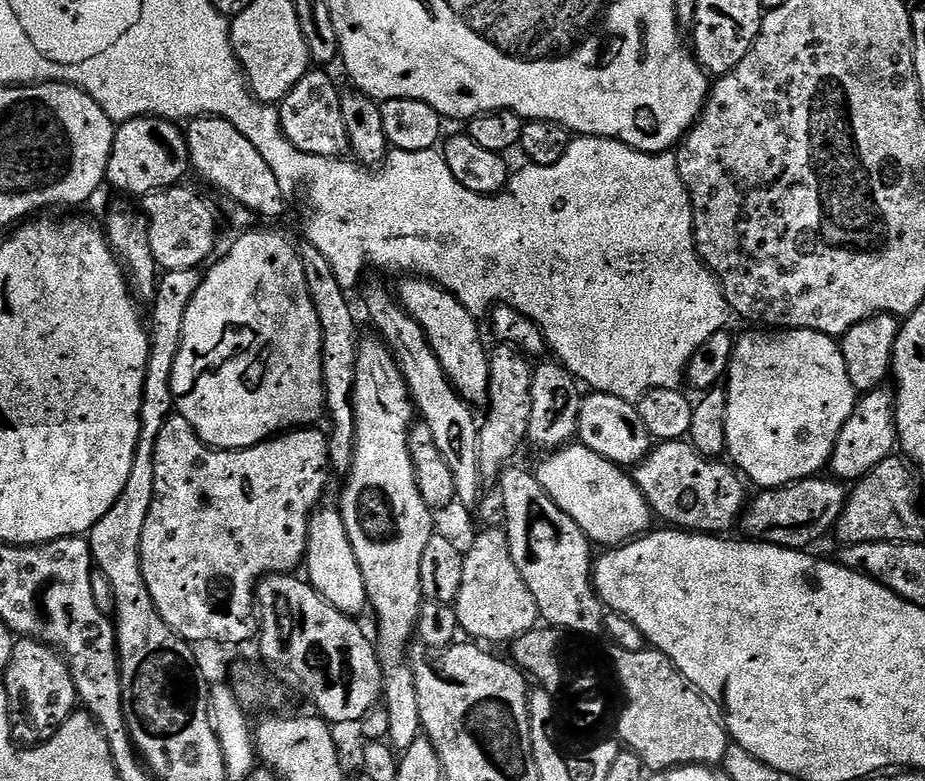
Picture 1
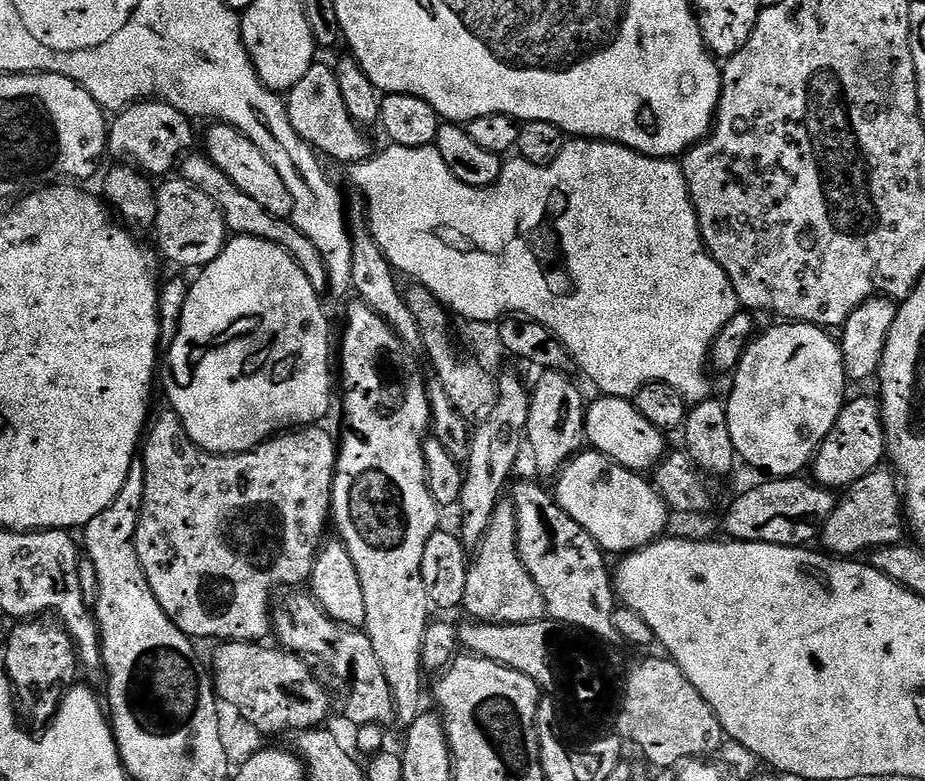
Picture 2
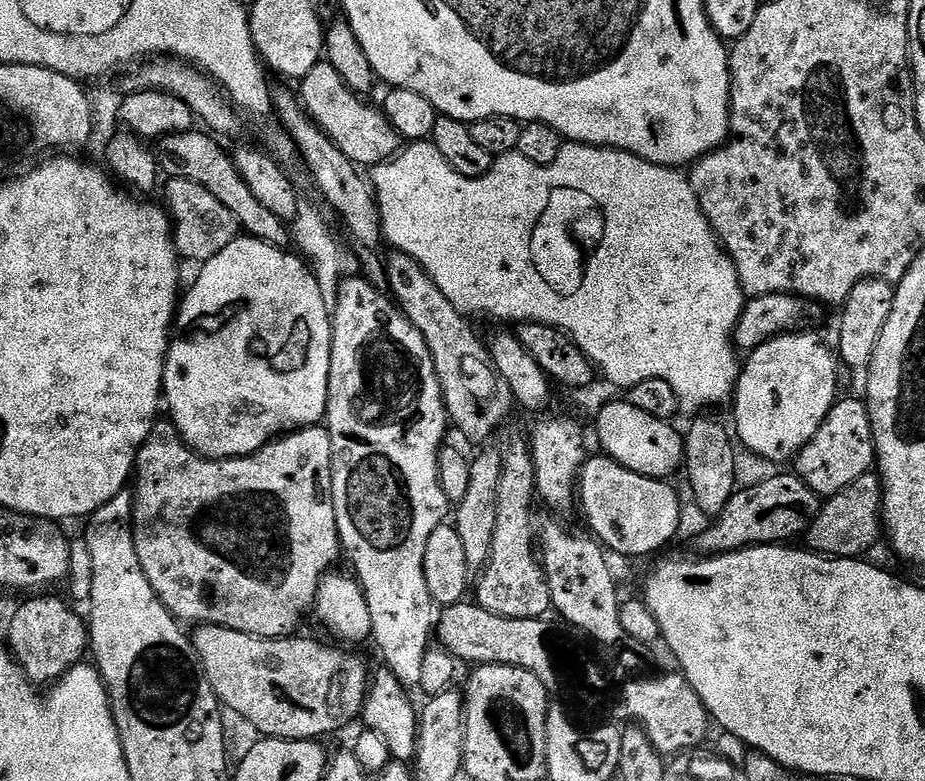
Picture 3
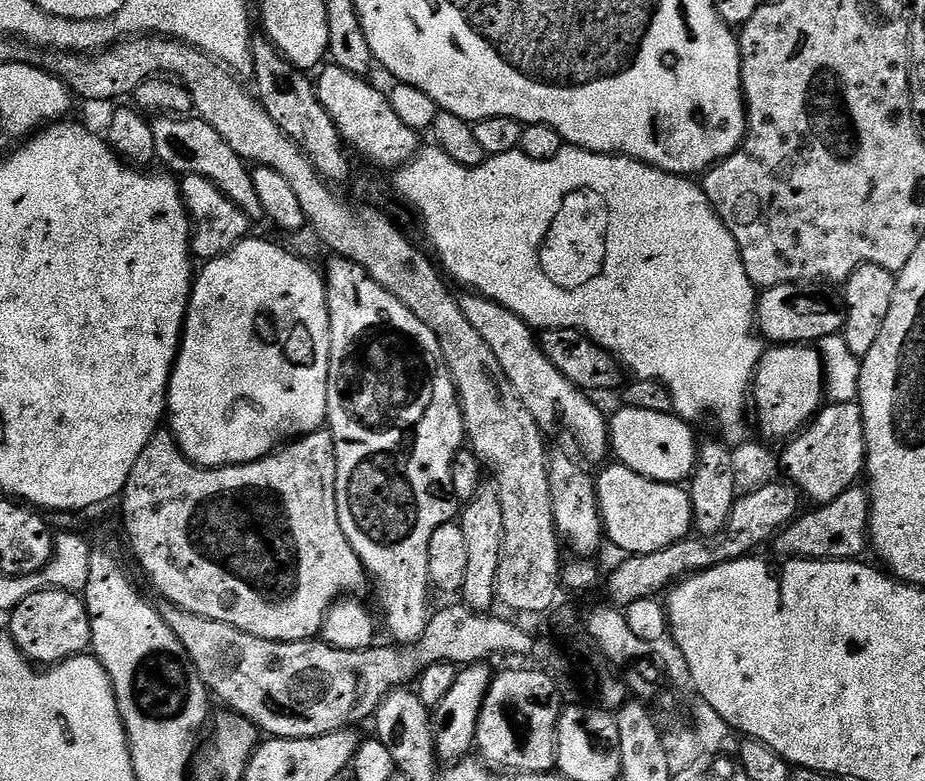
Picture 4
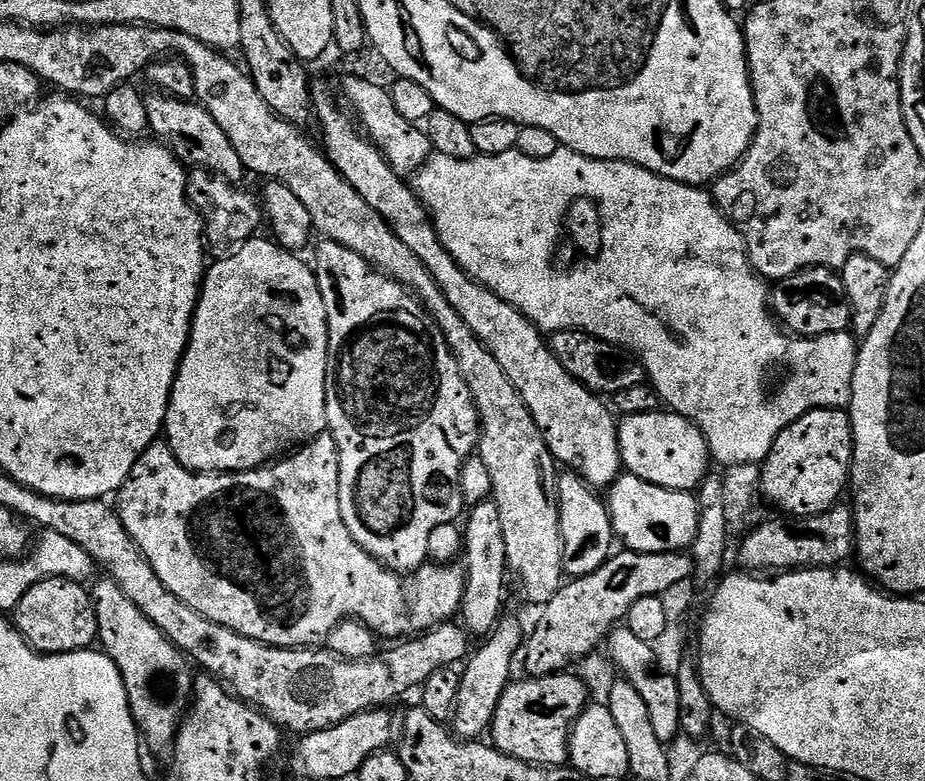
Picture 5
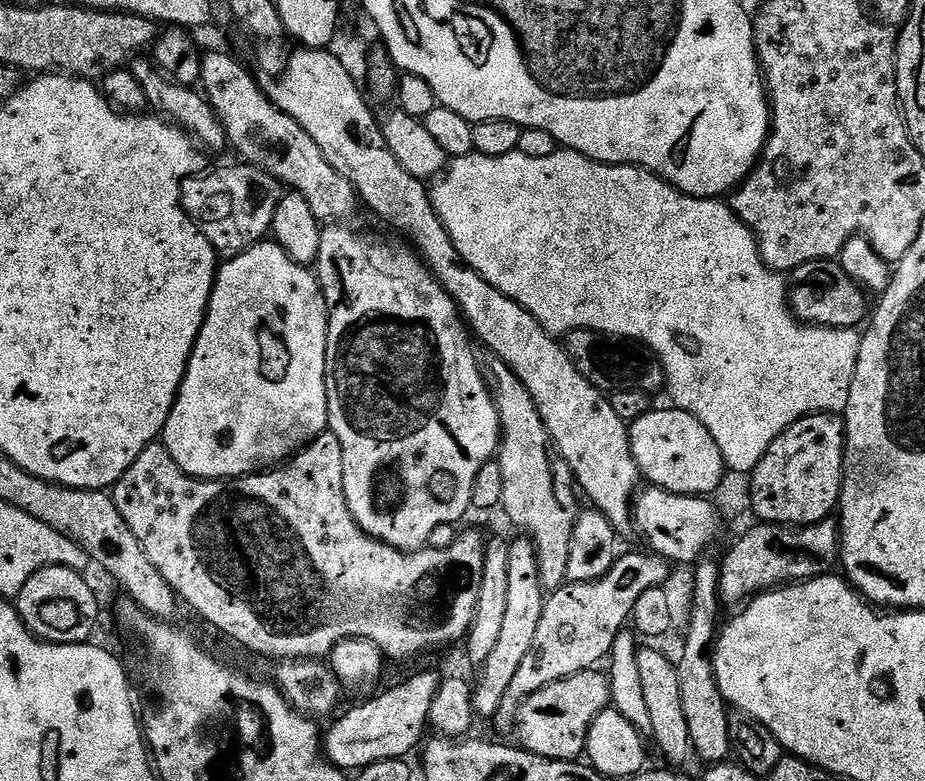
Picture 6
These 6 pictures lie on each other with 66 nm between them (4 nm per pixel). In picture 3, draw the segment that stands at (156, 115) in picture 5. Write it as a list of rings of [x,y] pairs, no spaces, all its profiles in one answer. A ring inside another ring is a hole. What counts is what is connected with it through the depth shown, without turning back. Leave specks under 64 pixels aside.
[[[204,130],[178,132],[171,138],[161,139],[159,141],[160,148],[158,147],[158,151],[156,152],[156,163],[159,171],[163,173],[163,175],[165,172],[165,177],[173,180],[189,180],[190,182],[198,182],[198,186],[206,186],[206,190],[210,190],[210,194],[214,194],[214,198],[218,198],[218,202],[222,202],[222,206],[226,206],[226,210],[230,210],[230,214],[236,219],[237,225],[239,225],[247,235],[252,236],[256,240],[266,242],[267,244],[272,244],[276,248],[287,249],[294,240],[289,225],[285,223],[285,221],[279,220],[274,214],[270,214],[270,210],[266,210],[262,206],[262,202],[258,202],[258,198],[254,198],[254,194],[250,191],[250,186],[246,186],[242,174],[238,174],[235,161],[229,156],[229,153],[227,156],[227,154],[220,149],[219,143],[221,144],[219,139],[213,138]]]

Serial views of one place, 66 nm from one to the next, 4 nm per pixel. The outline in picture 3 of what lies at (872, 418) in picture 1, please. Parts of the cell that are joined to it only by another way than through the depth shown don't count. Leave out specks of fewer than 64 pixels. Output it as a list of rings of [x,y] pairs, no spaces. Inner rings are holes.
[[[837,399],[836,405],[822,422],[818,434],[795,457],[795,475],[814,490],[817,496],[827,498],[846,490],[858,478],[869,475],[876,463],[876,447],[872,441],[872,423],[868,418],[868,406],[863,399]]]

